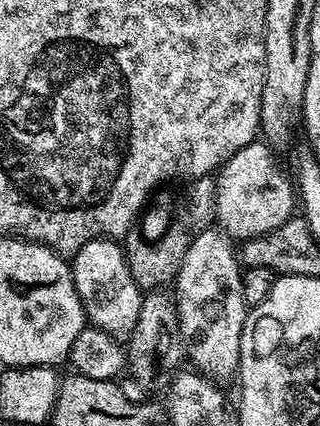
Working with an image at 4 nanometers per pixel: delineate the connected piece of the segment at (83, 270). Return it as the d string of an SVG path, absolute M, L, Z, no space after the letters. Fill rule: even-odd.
M109 237L95 238L87 242L77 254L71 255L70 265L76 291L82 300L85 319L97 330L105 330L107 334L112 335L117 340L127 339L128 335L134 332L134 324L138 324L142 291L128 267L128 255L125 247L119 241Z

